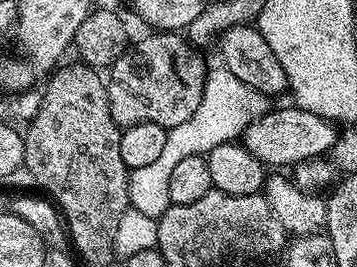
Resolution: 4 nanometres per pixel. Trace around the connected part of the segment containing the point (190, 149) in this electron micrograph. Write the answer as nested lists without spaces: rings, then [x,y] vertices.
[[[227,74],[225,78],[211,78],[208,83],[208,97],[202,98],[198,111],[192,113],[188,121],[180,121],[180,125],[167,130],[166,144],[157,161],[144,165],[144,169],[129,172],[128,197],[133,210],[146,213],[148,217],[156,220],[160,218],[170,208],[168,177],[172,177],[174,166],[179,161],[206,155],[212,149],[216,149],[216,145],[235,142],[246,132],[248,125],[252,125],[252,121],[271,110],[271,96],[244,85],[232,74]]]

